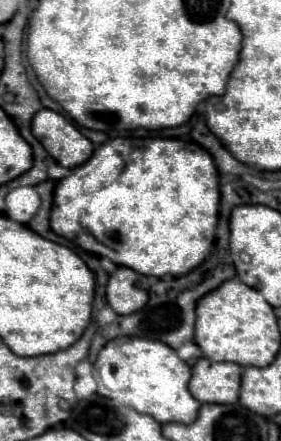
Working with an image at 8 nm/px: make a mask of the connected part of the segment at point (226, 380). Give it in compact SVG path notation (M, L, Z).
M201 357L193 365L189 391L201 403L237 403L241 371L243 367L237 363L213 363Z

